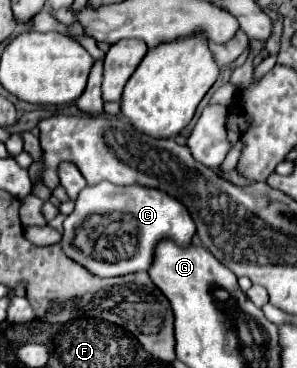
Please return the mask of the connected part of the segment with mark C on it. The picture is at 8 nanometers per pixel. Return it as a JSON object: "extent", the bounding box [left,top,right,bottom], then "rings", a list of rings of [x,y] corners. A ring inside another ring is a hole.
{"extent":[62,181,196,277],"rings":[[[102,181],[80,191],[76,209],[64,221],[62,249],[76,263],[100,277],[118,277],[146,271],[160,239],[172,237],[178,245],[188,245],[196,233],[196,225],[188,209],[160,189],[142,189],[142,185],[118,187]]]}

